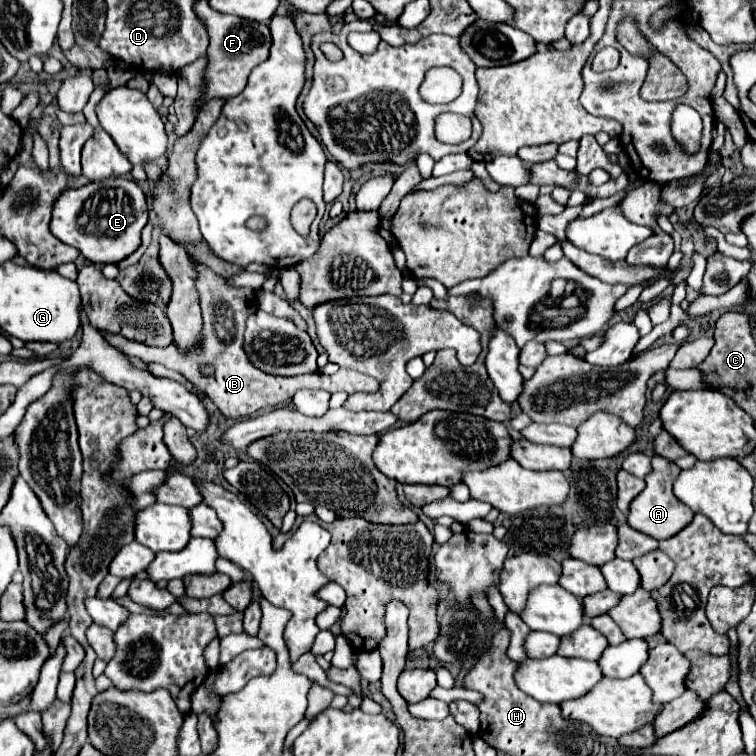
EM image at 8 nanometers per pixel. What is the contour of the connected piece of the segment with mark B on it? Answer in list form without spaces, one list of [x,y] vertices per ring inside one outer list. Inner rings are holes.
[[[187,250],[187,252],[189,252],[191,262],[195,262],[195,270],[197,270],[195,286],[197,286],[199,302],[201,302],[201,310],[203,310],[203,346],[201,346],[201,350],[197,350],[197,358],[177,358],[177,348],[173,344],[167,348],[151,348],[151,346],[143,346],[139,342],[129,342],[123,336],[103,332],[111,346],[123,350],[129,356],[137,356],[143,362],[159,362],[171,370],[181,372],[189,382],[193,382],[199,390],[203,390],[211,398],[211,402],[221,410],[221,414],[225,414],[227,418],[233,418],[233,420],[245,420],[263,408],[285,406],[285,402],[289,402],[295,396],[295,392],[301,388],[325,388],[331,394],[339,392],[339,390],[353,394],[353,392],[371,392],[371,390],[379,388],[379,382],[375,382],[375,378],[365,376],[355,370],[347,370],[347,368],[339,368],[339,372],[333,376],[325,376],[325,374],[315,372],[315,374],[303,374],[303,376],[291,376],[291,378],[271,376],[271,374],[257,370],[249,362],[249,358],[243,350],[245,320],[257,310],[255,290],[229,284],[223,276],[215,274],[209,266],[203,266],[201,262],[197,262],[193,258],[191,250]],[[205,364],[215,366],[213,376],[199,374],[199,368]]]

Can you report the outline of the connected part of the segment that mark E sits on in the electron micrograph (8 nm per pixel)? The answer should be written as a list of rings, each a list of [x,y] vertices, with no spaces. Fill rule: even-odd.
[[[107,178],[65,190],[53,206],[51,234],[77,248],[93,264],[115,264],[139,248],[145,224],[147,204],[143,190],[133,180]]]

